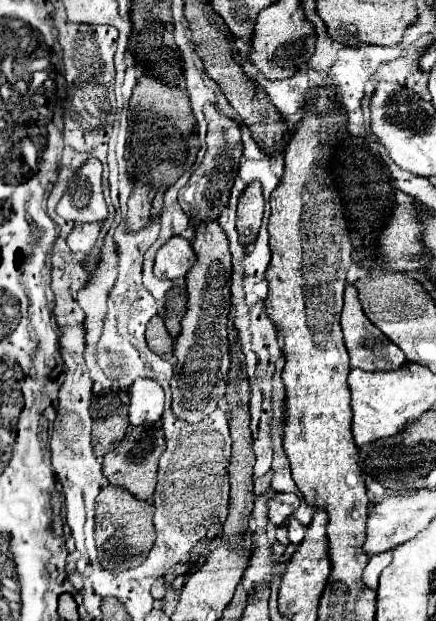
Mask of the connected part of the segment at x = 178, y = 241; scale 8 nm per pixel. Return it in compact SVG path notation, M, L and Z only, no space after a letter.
M174 236L156 252L154 276L168 280L184 278L188 268L194 264L194 260L196 256L192 244L182 236Z

